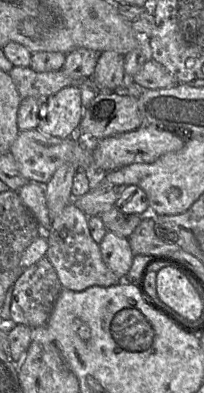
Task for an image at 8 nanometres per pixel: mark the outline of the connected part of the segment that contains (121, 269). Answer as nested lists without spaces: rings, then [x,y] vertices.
[[[108,231],[99,247],[107,267],[120,280],[125,280],[134,258],[129,239]]]

